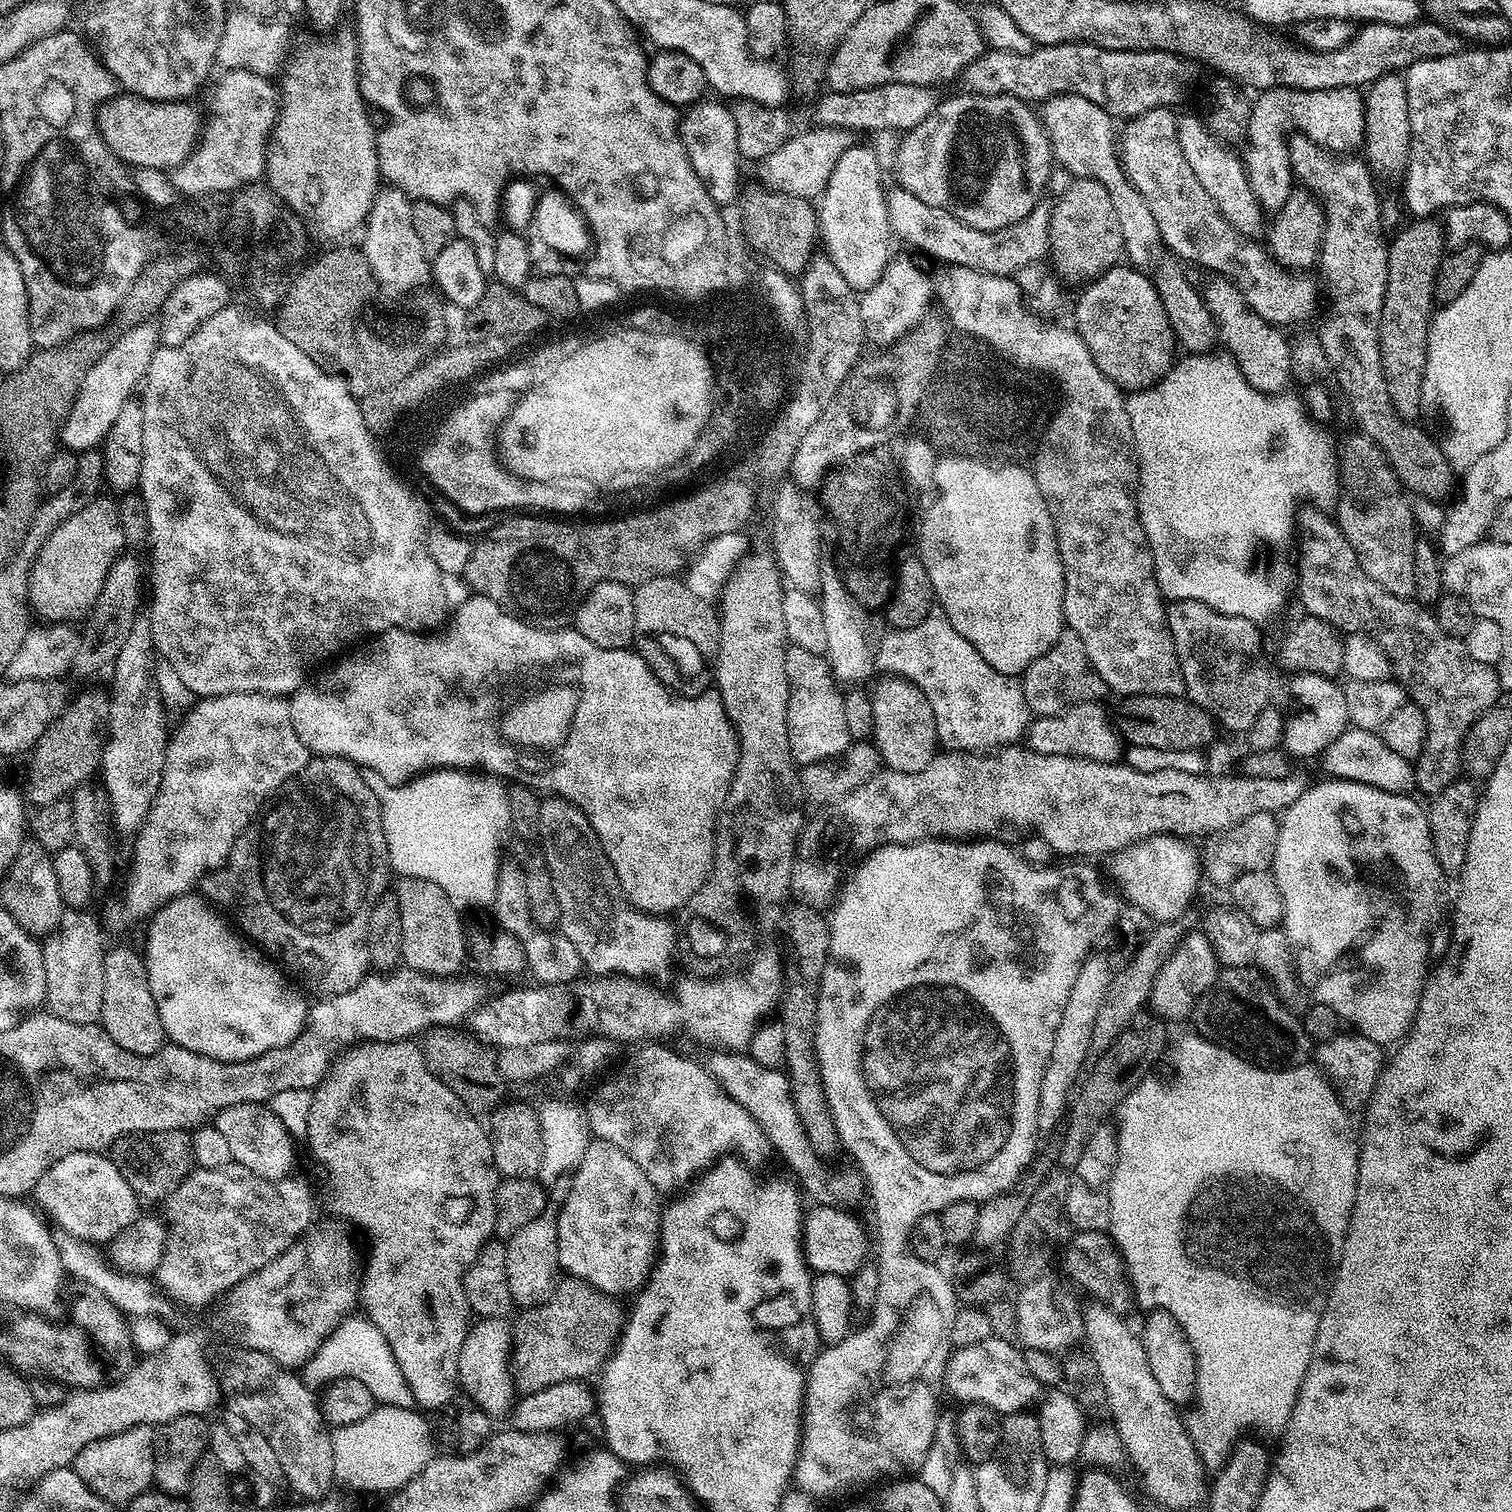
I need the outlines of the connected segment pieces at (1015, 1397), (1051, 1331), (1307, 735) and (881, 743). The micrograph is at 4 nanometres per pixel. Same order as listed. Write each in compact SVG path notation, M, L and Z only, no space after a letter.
M993 1338L953 1351L946 1369L946 1392L959 1402L986 1404L1001 1414L1020 1414L1041 1399L1042 1385L1026 1371L1023 1351L1016 1344Z
M1041 1278L1036 1282L1021 1287L1018 1298L1015 1297L1016 1313L1018 1314L1019 1343L1024 1348L1042 1350L1044 1353L1050 1353L1058 1356L1073 1351L1074 1346L1083 1343L1085 1334L1084 1316L1081 1305L1064 1290L1058 1286L1052 1286L1046 1278Z
M1301 672L1291 678L1293 679L1292 700L1300 712L1294 713L1289 718L1288 725L1284 728L1282 747L1293 758L1299 758L1299 756L1316 758L1350 727L1346 710L1346 694L1343 687L1330 676Z
M900 677L884 678L871 693L873 710L872 742L887 771L914 774L926 770L938 754L937 723L926 696Z

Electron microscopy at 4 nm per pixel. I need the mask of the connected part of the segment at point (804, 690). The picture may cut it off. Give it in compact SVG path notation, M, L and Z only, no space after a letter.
M789 647L786 654L786 678L790 686L788 703L790 748L797 765L805 766L842 755L854 739L846 726L843 709L845 693L833 676L827 659L818 653Z

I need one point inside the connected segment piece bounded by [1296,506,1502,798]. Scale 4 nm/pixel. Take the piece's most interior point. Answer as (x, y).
(1452, 690)

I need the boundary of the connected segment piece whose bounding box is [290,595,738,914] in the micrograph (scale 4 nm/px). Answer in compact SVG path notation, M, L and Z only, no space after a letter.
M473 595L461 602L451 613L443 630L436 630L429 634L392 628L361 643L348 655L337 659L331 667L324 670L329 672L321 671L319 673L321 676L316 681L313 679L311 682L304 683L290 697L295 729L313 753L321 756L346 756L349 760L363 766L368 772L382 774L382 778L386 778L392 784L403 784L415 776L438 768L449 767L461 770L481 768L485 773L503 778L505 781L529 784L531 788L541 793L569 800L578 810L582 810L582 814L586 814L590 826L594 826L594 834L598 834L598 842L602 850L610 866L614 866L614 874L618 878L620 889L639 912L679 913L688 903L689 898L707 882L708 874L712 870L712 855L716 852L718 817L732 785L738 751L736 731L728 721L719 692L705 690L694 696L673 694L652 672L651 666L639 651L628 648L603 648L590 642L590 638L586 638L581 632L568 628L559 628L556 632L545 628L533 628L525 620L511 616L494 602L478 595Z

